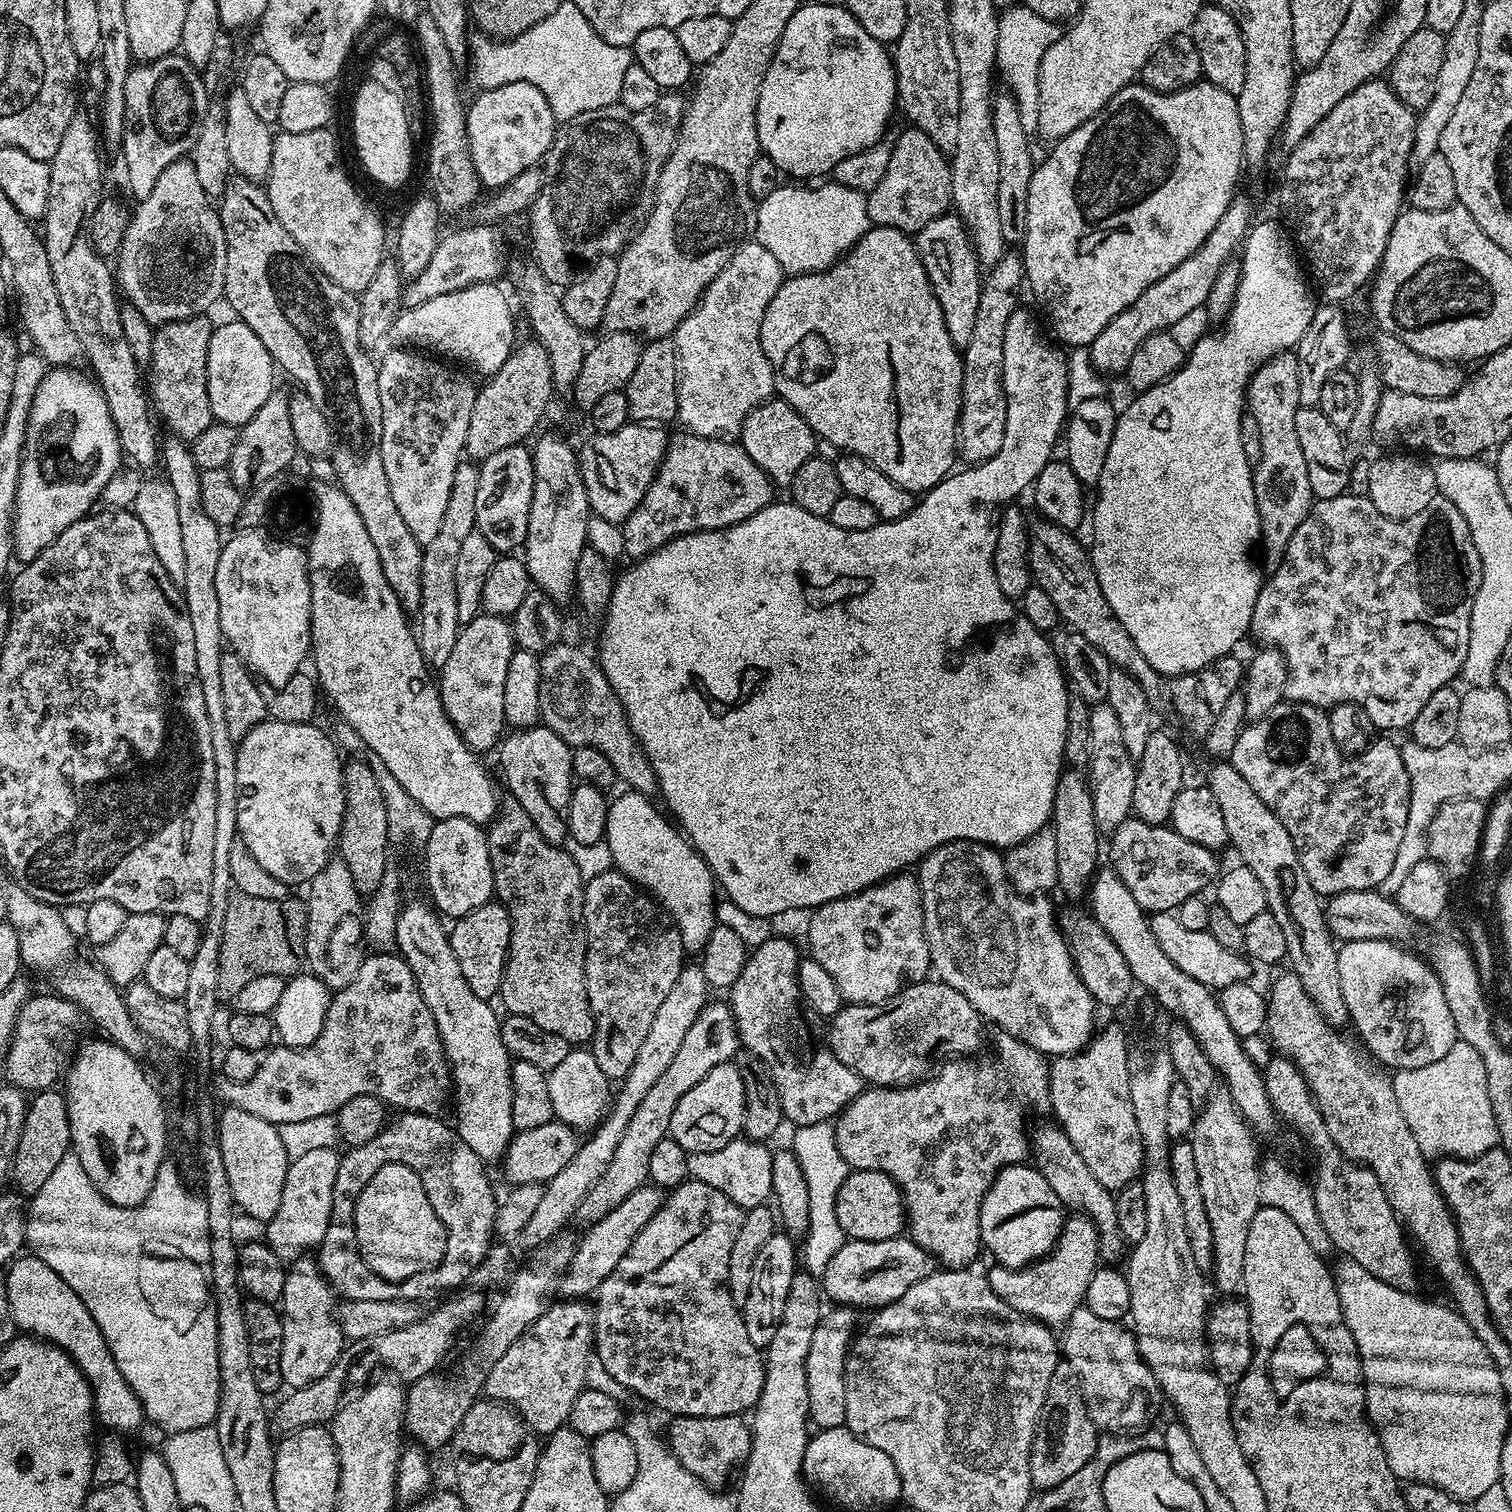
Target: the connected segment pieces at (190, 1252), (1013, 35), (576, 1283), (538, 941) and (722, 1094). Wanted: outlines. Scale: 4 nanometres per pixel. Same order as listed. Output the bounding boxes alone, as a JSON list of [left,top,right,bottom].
[[24,1151,220,1434],[996,6,1062,133],[558,1186,665,1298],[487,794,594,1046],[668,1062,746,1152]]

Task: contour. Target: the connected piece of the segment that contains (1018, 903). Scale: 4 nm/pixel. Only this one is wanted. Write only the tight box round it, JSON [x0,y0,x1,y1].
[918,840,1098,1058]

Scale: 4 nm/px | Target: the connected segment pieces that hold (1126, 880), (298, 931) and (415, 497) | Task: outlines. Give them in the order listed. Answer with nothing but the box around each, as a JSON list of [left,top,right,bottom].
[[1110,818,1221,914],[218,891,308,998],[376,346,478,546]]

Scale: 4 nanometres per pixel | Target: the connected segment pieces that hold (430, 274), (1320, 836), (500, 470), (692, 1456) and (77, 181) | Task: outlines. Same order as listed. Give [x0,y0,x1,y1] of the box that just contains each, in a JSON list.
[[404,224,506,308],[1230,702,1410,898],[474,443,534,554],[666,1415,752,1486],[42,110,158,468]]

